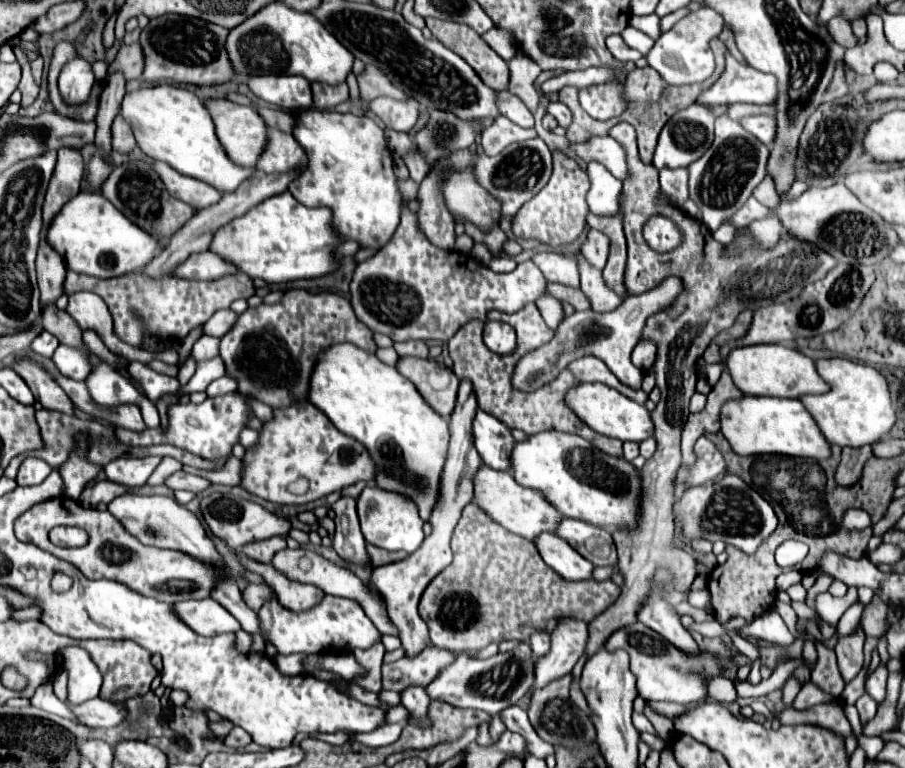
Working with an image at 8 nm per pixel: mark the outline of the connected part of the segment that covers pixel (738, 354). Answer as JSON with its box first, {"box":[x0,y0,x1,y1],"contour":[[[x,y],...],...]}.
{"box":[726,344,828,398],"contour":[[[754,344],[754,346],[734,348],[726,356],[726,366],[728,366],[728,372],[730,372],[736,388],[740,388],[742,394],[800,398],[802,394],[828,392],[828,384],[824,380],[820,380],[814,360],[810,360],[808,356],[800,354],[798,350],[782,346],[782,344]]]}

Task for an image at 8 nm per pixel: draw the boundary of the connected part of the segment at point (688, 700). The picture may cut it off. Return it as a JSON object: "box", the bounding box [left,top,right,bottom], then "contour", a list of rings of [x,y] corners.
{"box":[606,622,722,706],"contour":[[[642,622],[630,624],[626,628],[620,628],[606,640],[606,650],[626,650],[630,656],[630,670],[636,676],[636,688],[638,694],[644,700],[668,700],[678,702],[684,706],[694,706],[706,696],[704,688],[704,676],[722,676],[718,664],[720,656],[714,652],[700,652],[698,656],[686,656],[684,652],[676,650],[672,644],[668,644],[658,632],[646,628]]]}

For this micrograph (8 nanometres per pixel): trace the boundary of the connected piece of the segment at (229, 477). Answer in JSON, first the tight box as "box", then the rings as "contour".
{"box":[196,456,242,486],"contour":[[[236,456],[228,458],[226,466],[222,470],[214,470],[214,472],[206,472],[206,470],[198,470],[196,474],[202,474],[204,478],[208,478],[212,484],[224,484],[224,486],[236,486],[240,482],[240,472],[242,472],[242,464]]]}

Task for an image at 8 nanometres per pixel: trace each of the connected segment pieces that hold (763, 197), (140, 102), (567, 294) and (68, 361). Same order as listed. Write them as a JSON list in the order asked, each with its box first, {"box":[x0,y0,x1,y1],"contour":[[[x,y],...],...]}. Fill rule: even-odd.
[{"box":[754,176,780,210],"contour":[[[766,176],[754,190],[754,196],[762,202],[762,204],[768,204],[770,210],[776,210],[778,204],[780,204],[780,196],[778,192],[774,190],[774,180],[770,180],[770,176]]]},{"box":[120,84,254,192],"contour":[[[160,84],[126,92],[120,114],[130,124],[136,144],[148,158],[162,160],[186,176],[208,182],[218,192],[234,192],[242,180],[254,172],[254,168],[242,168],[230,162],[214,134],[214,122],[206,112],[206,106],[198,96],[184,88]]]},{"box":[546,284,590,310],"contour":[[[550,284],[550,286],[546,288],[546,294],[554,296],[554,298],[558,298],[558,300],[566,300],[566,302],[570,302],[574,308],[578,308],[578,310],[590,308],[590,302],[588,302],[584,296],[580,296],[580,292],[576,292],[574,288],[568,288],[568,286]],[[582,302],[584,302],[584,304],[582,304]]]},{"box":[54,346,91,381],"contour":[[[58,346],[54,352],[54,366],[62,375],[77,381],[84,381],[91,372],[90,350],[86,346],[82,348],[70,348],[70,346]]]}]

